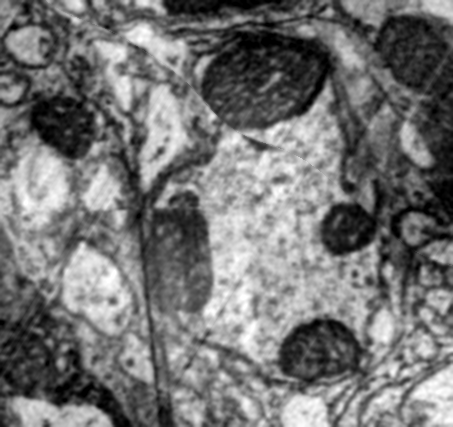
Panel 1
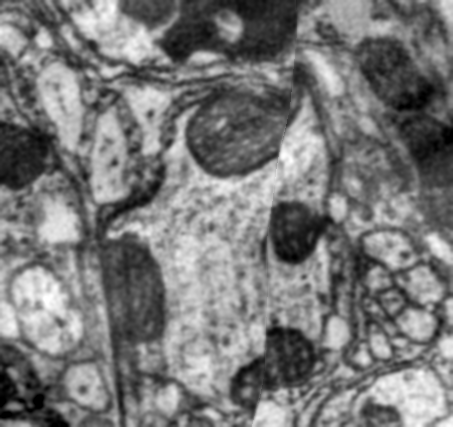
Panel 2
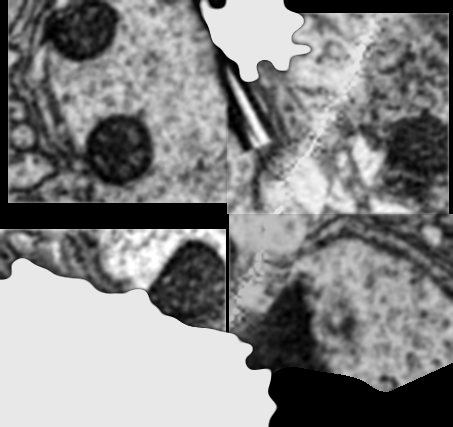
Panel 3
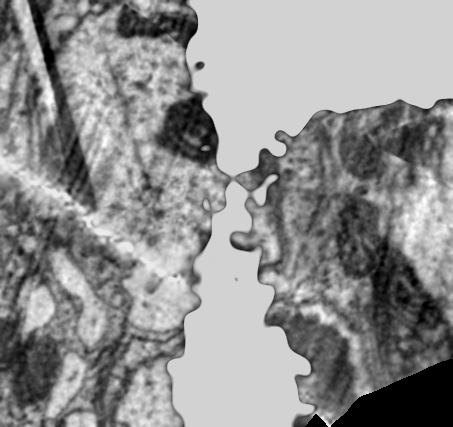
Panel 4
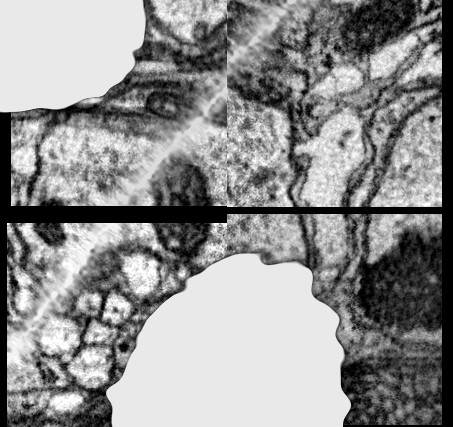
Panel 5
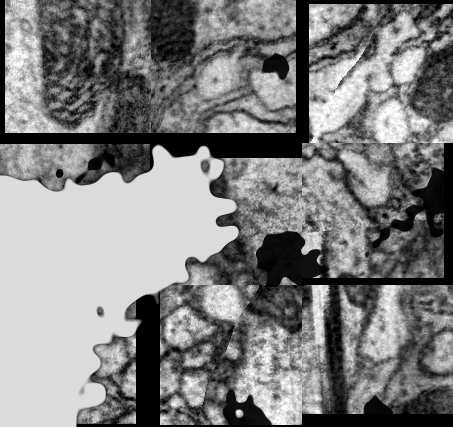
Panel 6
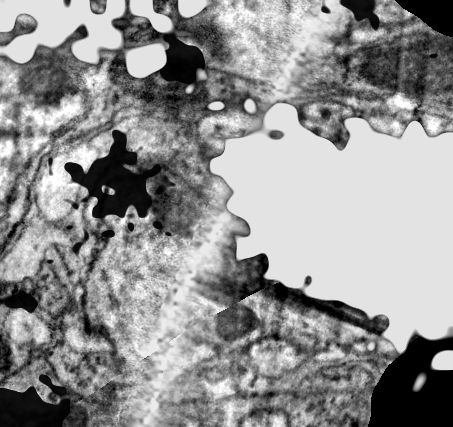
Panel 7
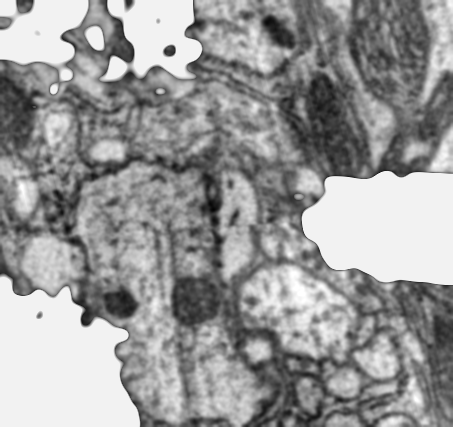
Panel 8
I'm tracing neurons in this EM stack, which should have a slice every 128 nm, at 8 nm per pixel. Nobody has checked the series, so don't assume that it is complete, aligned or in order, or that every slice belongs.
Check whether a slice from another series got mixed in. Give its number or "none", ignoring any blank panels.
none

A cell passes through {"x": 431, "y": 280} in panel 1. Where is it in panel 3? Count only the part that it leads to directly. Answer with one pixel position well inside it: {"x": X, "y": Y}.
{"x": 23, "y": 136}

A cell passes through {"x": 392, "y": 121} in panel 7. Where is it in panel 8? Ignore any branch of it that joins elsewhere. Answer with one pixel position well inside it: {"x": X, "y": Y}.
{"x": 379, "y": 360}

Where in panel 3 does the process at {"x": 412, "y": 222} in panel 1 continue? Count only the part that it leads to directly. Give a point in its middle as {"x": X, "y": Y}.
{"x": 13, "y": 170}

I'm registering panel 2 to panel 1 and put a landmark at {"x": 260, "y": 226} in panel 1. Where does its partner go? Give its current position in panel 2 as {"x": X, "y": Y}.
{"x": 222, "y": 254}

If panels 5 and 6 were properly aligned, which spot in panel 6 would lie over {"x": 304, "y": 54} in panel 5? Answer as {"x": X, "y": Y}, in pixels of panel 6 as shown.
{"x": 381, "y": 145}

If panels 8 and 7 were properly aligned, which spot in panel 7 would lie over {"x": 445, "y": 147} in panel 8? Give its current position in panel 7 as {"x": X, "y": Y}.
{"x": 227, "y": 6}

